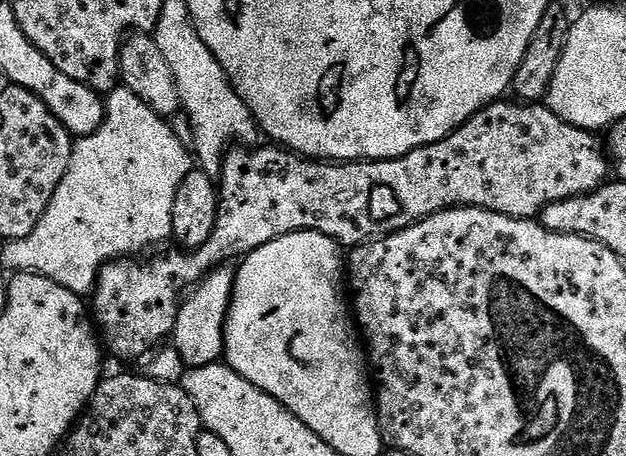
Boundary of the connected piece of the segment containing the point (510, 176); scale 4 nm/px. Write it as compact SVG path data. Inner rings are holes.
M507 101L490 102L447 138L393 160L324 162L304 158L302 154L292 154L282 148L228 150L223 158L223 171L217 178L217 224L213 228L213 236L209 236L207 241L207 246L211 249L216 246L216 250L204 248L184 252L175 248L172 254L163 254L152 262L139 262L143 260L128 256L108 262L99 273L93 291L93 318L106 349L108 346L112 356L123 362L135 362L143 357L146 359L152 352L158 351L166 343L163 341L166 338L168 341L175 332L181 302L178 297L174 298L174 288L167 286L171 281L175 281L183 292L190 291L203 281L208 272L230 263L230 258L242 259L274 238L298 230L316 230L338 242L340 247L354 248L365 242L373 242L376 238L395 234L423 218L442 210L452 210L455 206L480 206L483 210L501 212L505 216L538 219L549 204L588 194L608 181L609 154L598 133L571 126L556 116L546 104ZM159 286L167 286L163 295L159 295Z

